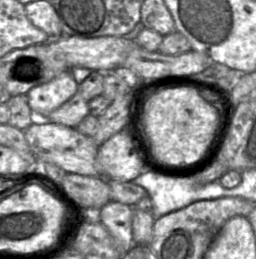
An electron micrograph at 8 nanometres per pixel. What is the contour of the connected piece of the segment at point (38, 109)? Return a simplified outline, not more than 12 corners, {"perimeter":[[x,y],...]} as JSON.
{"perimeter":[[71,71],[26,95],[36,117],[47,117],[79,91]]}

